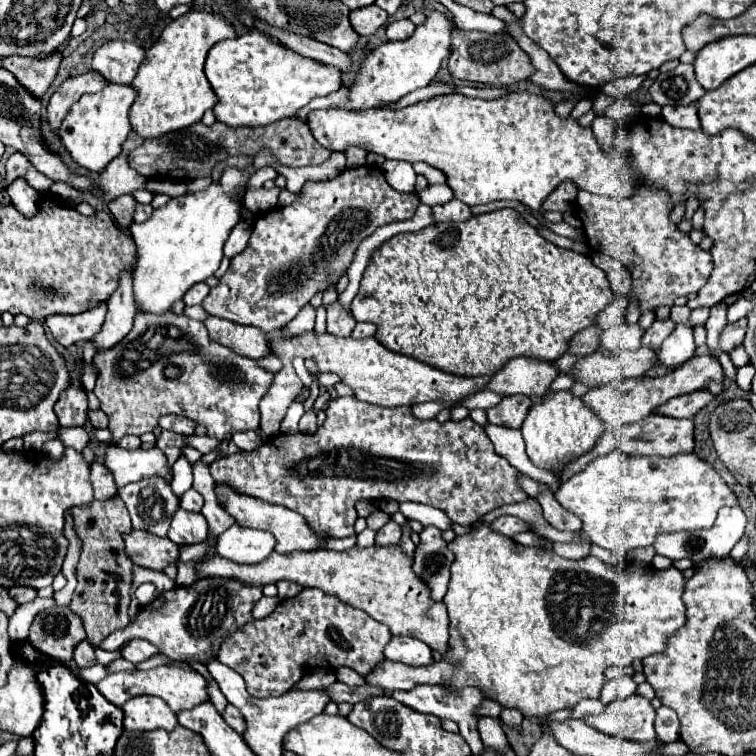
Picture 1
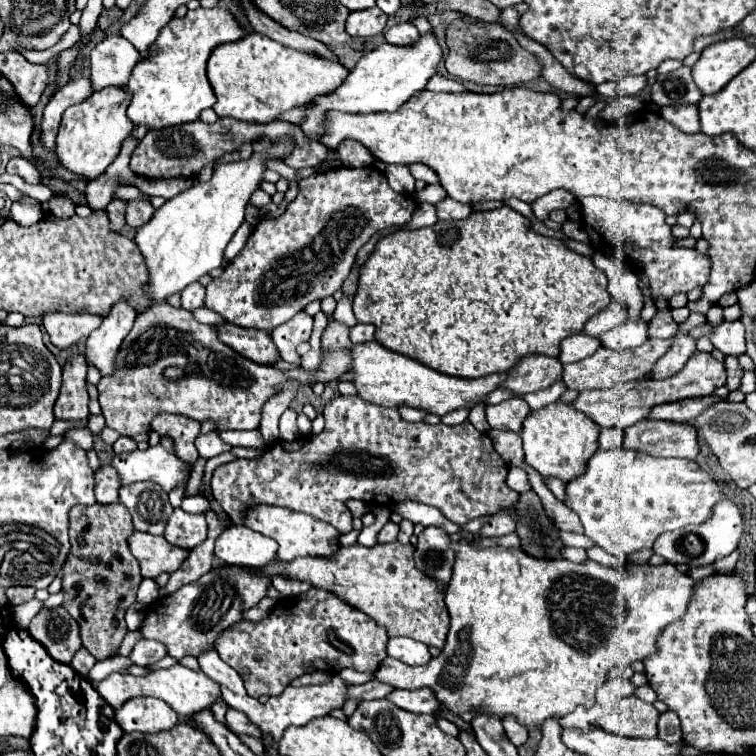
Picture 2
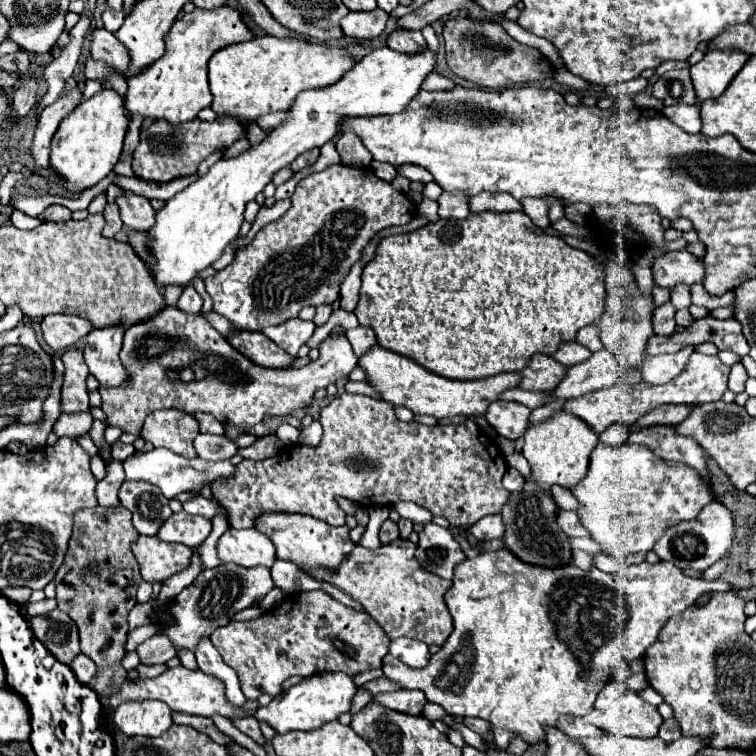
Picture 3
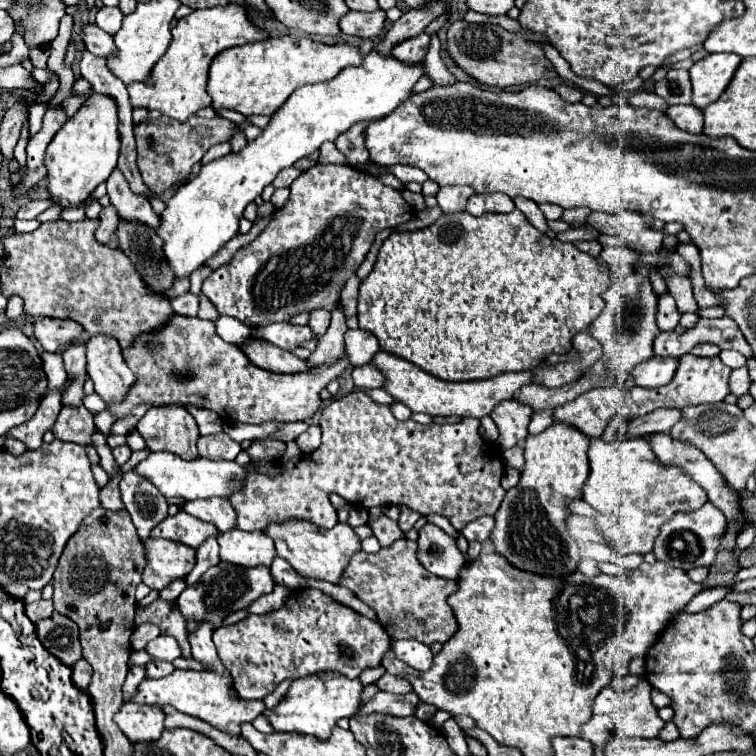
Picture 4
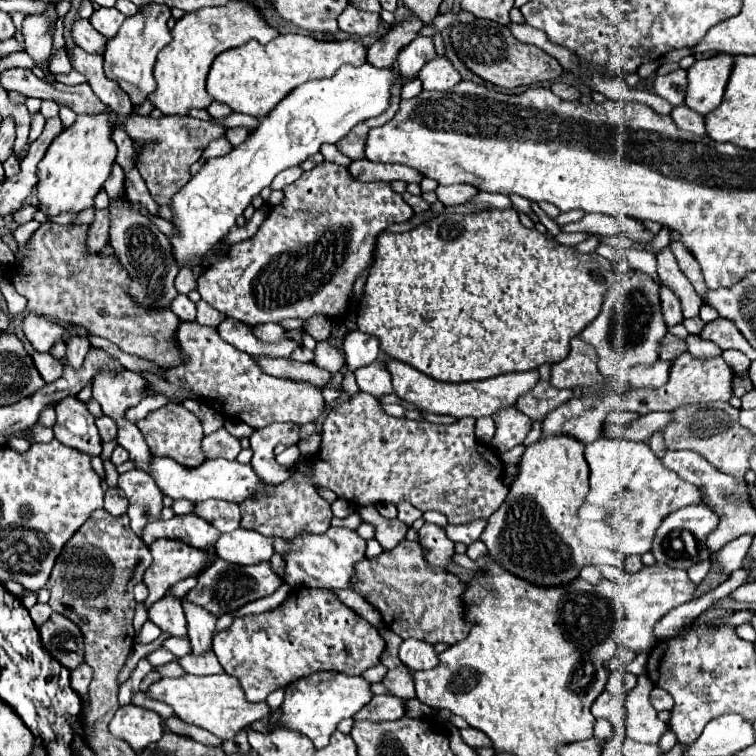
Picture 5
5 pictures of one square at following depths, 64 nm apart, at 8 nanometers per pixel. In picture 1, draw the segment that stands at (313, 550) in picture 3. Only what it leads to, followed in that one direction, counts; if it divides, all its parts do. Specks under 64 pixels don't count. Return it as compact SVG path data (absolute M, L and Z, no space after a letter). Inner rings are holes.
M216 482L214 484L214 492L216 492L216 498L222 506L222 510L226 510L238 524L242 526L248 526L248 528L262 528L262 530L268 530L274 538L276 538L276 552L280 554L288 554L288 552L294 552L294 550L316 550L320 546L320 540L328 538L328 536L318 536L314 534L308 526L306 526L306 520L288 510L288 508L282 508L282 506L276 506L276 504L270 504L270 502L262 502L254 496L248 496L248 494L240 494L236 492L230 484L224 484L224 482Z

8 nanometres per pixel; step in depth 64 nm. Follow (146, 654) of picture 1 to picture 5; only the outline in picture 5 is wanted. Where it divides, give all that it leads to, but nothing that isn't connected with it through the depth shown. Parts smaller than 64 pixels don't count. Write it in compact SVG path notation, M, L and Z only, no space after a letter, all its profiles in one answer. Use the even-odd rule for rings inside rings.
M174 636L162 640L162 646L160 646L160 648L172 652L176 658L186 656L186 654L192 652L192 650L190 650L190 644L188 644L188 638L174 638Z

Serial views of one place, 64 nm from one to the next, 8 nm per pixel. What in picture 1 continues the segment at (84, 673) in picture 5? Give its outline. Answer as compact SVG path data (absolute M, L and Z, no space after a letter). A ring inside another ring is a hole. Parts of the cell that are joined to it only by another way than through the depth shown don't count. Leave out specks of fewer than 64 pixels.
M82 640L76 650L74 650L74 664L78 668L86 668L96 664L96 656L94 656L94 646L88 640Z

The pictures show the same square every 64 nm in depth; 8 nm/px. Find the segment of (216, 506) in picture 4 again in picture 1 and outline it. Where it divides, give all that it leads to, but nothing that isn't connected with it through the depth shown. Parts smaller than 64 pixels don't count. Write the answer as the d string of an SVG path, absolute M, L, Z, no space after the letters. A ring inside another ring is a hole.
M190 488L188 492L184 492L182 498L180 498L180 506L186 508L186 510L192 510L192 512L200 512L202 504L204 504L204 498L194 488Z

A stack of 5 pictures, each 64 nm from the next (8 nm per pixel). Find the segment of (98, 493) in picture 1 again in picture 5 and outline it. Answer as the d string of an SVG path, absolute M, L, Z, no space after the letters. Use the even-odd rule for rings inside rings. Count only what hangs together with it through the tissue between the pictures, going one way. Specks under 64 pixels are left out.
M108 488L104 494L104 508L114 514L114 516L122 516L126 512L126 496L122 494L122 490L116 488Z

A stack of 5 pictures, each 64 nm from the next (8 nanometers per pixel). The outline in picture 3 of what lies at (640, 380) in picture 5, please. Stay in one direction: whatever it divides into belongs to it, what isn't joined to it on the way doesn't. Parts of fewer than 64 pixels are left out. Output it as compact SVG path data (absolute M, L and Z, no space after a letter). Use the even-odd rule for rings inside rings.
M684 346L674 354L646 358L644 364L640 366L642 380L650 382L650 384L666 384L666 382L670 382L674 376L678 376L682 372L682 368L686 366L692 352L694 352L694 346Z

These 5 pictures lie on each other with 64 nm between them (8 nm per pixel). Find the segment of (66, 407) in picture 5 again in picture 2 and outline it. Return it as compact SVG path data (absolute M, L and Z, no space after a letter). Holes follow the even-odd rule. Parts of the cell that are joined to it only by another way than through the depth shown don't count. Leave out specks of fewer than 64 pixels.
M54 422L54 426L50 428L50 436L62 436L66 430L70 428L78 428L78 426L86 426L86 422Z

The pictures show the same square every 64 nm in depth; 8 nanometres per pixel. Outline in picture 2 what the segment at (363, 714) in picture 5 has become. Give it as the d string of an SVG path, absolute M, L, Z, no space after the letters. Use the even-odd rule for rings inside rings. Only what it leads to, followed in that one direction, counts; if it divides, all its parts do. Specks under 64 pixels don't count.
M416 688L416 690L392 690L386 696L396 706L414 712L414 714L440 714L442 710L448 710L430 688Z

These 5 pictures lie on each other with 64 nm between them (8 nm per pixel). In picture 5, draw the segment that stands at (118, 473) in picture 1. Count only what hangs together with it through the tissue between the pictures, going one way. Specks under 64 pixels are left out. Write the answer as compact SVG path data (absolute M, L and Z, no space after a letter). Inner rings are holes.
M152 456L148 474L154 478L154 482L164 492L164 496L170 496L174 500L186 498L186 500L192 500L192 502L218 498L218 500L238 504L238 502L258 494L262 490L262 486L264 486L264 482L256 476L256 472L252 470L250 464L238 464L236 460L224 460L224 458L204 460L200 466L188 468L188 466L182 466L180 462L172 460L172 458Z

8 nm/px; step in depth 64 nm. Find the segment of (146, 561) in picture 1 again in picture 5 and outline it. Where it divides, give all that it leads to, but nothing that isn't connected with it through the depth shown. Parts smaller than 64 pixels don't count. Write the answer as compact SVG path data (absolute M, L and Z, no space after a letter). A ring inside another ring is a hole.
M154 540L150 544L150 552L154 560L144 574L144 584L150 590L150 596L144 601L147 610L150 604L168 592L170 586L198 574L198 570L202 570L208 562L204 550L186 546L178 540Z

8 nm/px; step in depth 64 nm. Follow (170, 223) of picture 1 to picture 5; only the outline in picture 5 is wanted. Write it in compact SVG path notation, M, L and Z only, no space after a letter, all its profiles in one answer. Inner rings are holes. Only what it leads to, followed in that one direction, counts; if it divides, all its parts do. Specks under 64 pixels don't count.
M364 62L356 68L346 64L332 78L312 80L294 88L242 146L226 156L206 160L200 172L174 194L170 204L170 222L178 230L178 234L170 238L176 264L180 268L192 266L194 258L204 258L212 252L236 226L236 218L242 216L252 198L258 196L264 186L270 186L278 172L298 166L316 154L324 142L336 144L358 122L386 112L396 82L404 82L404 76L394 66L376 68L374 64Z

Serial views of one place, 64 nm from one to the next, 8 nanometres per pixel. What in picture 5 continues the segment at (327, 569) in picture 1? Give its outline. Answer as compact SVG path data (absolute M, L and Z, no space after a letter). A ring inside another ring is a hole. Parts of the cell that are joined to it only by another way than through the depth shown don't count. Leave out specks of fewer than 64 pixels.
M402 540L396 548L384 550L376 558L362 558L354 566L350 586L382 614L386 628L394 630L402 638L414 636L428 644L454 644L464 640L468 634L470 626L464 620L460 602L466 584L452 572L430 570L418 542Z

